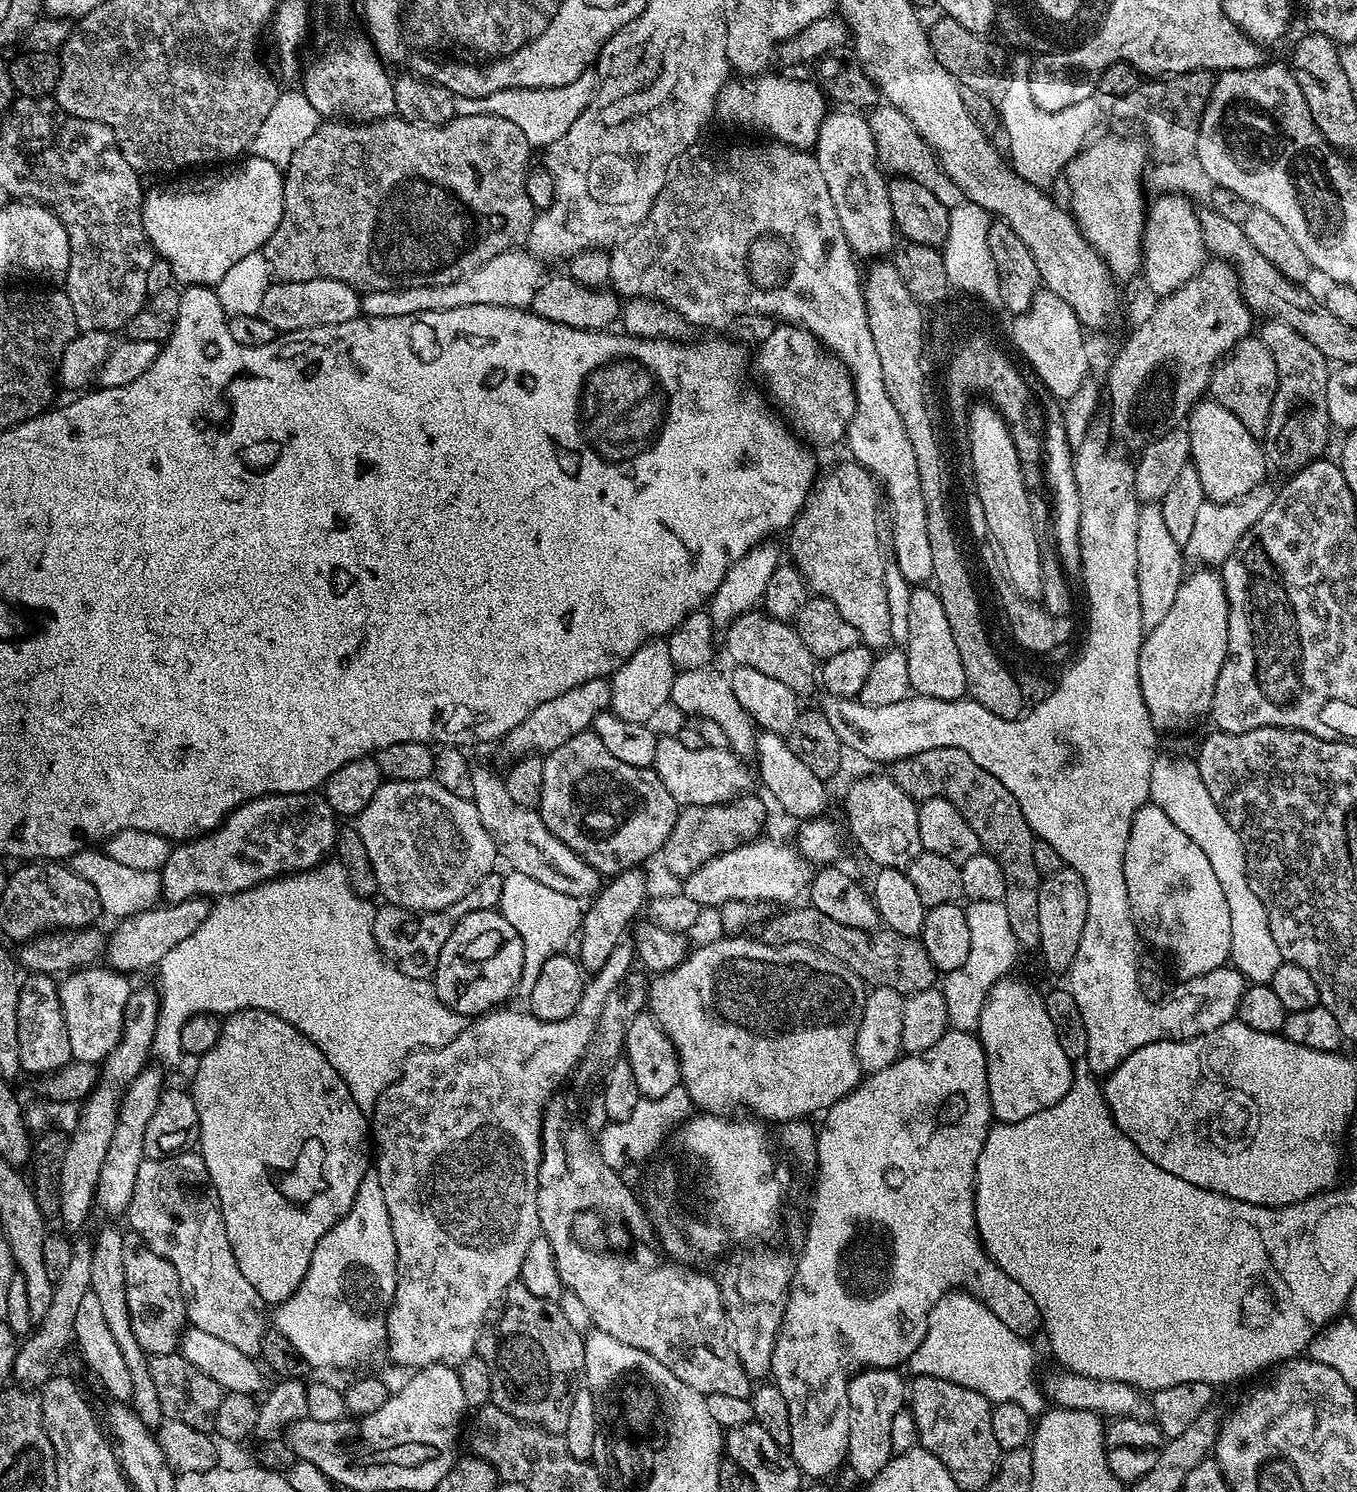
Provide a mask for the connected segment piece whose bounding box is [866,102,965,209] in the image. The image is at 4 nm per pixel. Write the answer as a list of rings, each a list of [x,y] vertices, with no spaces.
[[[884,102],[872,108],[867,113],[866,119],[870,132],[873,134],[879,163],[889,173],[892,171],[893,177],[905,176],[914,182],[922,182],[922,186],[926,186],[926,190],[930,190],[930,194],[934,194],[934,198],[938,198],[938,202],[942,202],[942,206],[946,206],[948,209],[965,203],[964,192],[958,190],[956,183],[950,182],[946,170],[942,170],[940,159],[924,141],[922,134],[918,134],[918,130],[914,130],[914,126],[910,122],[910,118],[906,118],[906,114],[902,114],[897,108]]]

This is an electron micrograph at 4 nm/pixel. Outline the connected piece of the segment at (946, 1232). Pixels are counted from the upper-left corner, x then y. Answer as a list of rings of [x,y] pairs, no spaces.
[[[949,1030],[944,1037],[930,1050],[901,1055],[886,1070],[867,1073],[860,1084],[846,1098],[842,1098],[833,1108],[823,1113],[824,1125],[819,1125],[816,1137],[816,1193],[812,1196],[812,1213],[808,1216],[808,1233],[804,1236],[804,1245],[800,1248],[800,1257],[794,1260],[792,1284],[788,1287],[788,1301],[784,1307],[784,1317],[774,1342],[772,1355],[771,1383],[786,1398],[786,1410],[790,1418],[790,1442],[786,1445],[792,1454],[792,1461],[800,1467],[801,1473],[808,1476],[828,1476],[837,1471],[847,1461],[848,1443],[850,1442],[850,1398],[848,1397],[848,1381],[857,1370],[866,1368],[899,1369],[907,1365],[908,1359],[918,1350],[922,1338],[926,1338],[928,1319],[936,1303],[953,1290],[963,1290],[983,1300],[987,1306],[991,1319],[1002,1322],[1002,1326],[1012,1330],[1014,1334],[1023,1338],[1032,1338],[1032,1335],[1042,1328],[1040,1311],[1006,1274],[988,1257],[984,1251],[984,1244],[980,1241],[980,1231],[976,1229],[976,1167],[978,1154],[982,1154],[982,1146],[988,1137],[988,1129],[994,1117],[990,1098],[988,1097],[988,1059],[984,1048],[980,1044],[979,1035],[971,1032]]]

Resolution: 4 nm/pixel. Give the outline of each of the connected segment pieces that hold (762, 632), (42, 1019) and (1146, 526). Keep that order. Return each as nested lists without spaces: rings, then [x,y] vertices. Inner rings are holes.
[[[763,610],[744,612],[730,627],[723,629],[722,648],[723,651],[724,648],[728,651],[728,656],[733,660],[731,662],[733,665],[750,670],[759,670],[761,674],[775,678],[778,682],[786,685],[798,698],[814,695],[816,688],[818,692],[817,658],[814,654],[810,654],[810,650],[806,650],[806,642],[802,642],[802,638],[797,634],[795,627],[787,620],[776,620]]]
[[[32,974],[20,986],[18,994],[18,1058],[25,1073],[47,1074],[73,1063],[70,1034],[60,1009],[60,989],[48,974]]]
[[[1148,502],[1143,505],[1138,514],[1138,594],[1142,610],[1142,626],[1145,630],[1152,629],[1170,611],[1174,598],[1178,595],[1179,586],[1186,577],[1186,561],[1182,555],[1181,545],[1170,538],[1170,530],[1162,518],[1159,503]]]

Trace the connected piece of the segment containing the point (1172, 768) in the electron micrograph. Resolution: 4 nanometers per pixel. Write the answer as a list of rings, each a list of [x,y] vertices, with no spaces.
[[[1164,754],[1157,755],[1154,770],[1150,770],[1149,801],[1156,804],[1168,818],[1196,843],[1206,854],[1214,875],[1222,886],[1222,894],[1226,894],[1226,902],[1230,905],[1230,957],[1231,967],[1238,969],[1245,981],[1253,984],[1271,984],[1274,972],[1282,963],[1278,945],[1274,943],[1274,934],[1270,934],[1270,922],[1258,894],[1250,890],[1244,847],[1230,822],[1222,814],[1222,810],[1210,798],[1210,790],[1202,782],[1200,772],[1195,763],[1175,764]]]

